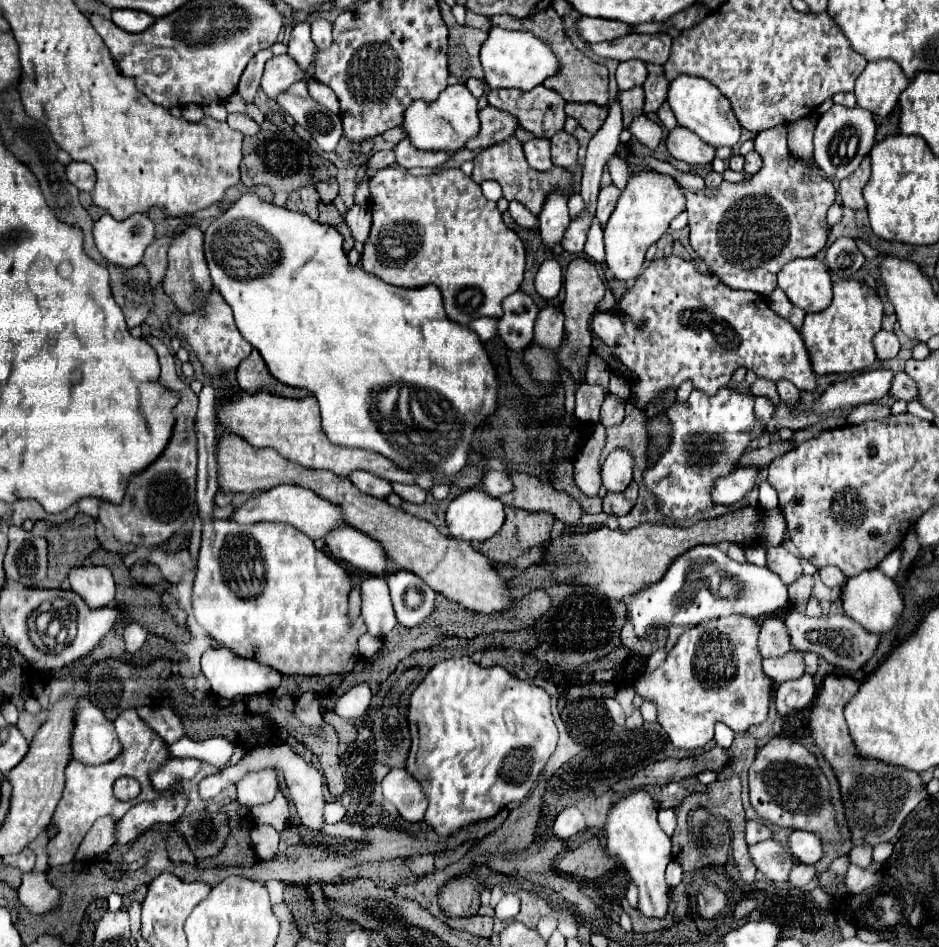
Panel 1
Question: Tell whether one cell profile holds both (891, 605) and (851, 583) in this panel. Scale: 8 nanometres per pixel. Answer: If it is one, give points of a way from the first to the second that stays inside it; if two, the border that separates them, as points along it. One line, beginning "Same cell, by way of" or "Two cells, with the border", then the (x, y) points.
Same cell, by way of (880, 592)

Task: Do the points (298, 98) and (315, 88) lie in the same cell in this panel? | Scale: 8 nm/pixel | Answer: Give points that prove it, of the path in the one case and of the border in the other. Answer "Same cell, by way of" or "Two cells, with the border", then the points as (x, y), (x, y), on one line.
Two cells, with the border (309, 79), (308, 92), (310, 93), (310, 96), (316, 102), (322, 104), (322, 106), (328, 108), (330, 112), (338, 112)

